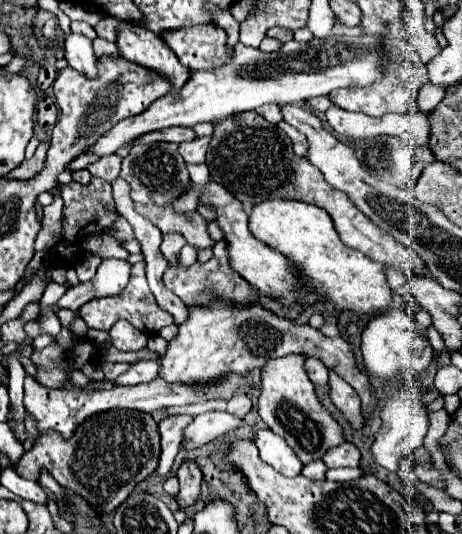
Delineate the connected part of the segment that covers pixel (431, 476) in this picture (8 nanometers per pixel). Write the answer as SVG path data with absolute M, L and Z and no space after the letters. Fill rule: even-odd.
M428 461L428 463L424 463L424 465L418 465L418 463L416 463L416 465L414 465L414 473L416 473L416 477L418 477L420 481L424 481L424 483L428 483L428 485L432 485L432 487L444 489L442 479L440 479L440 473L434 471L432 461ZM424 469L430 469L430 471L424 471Z

